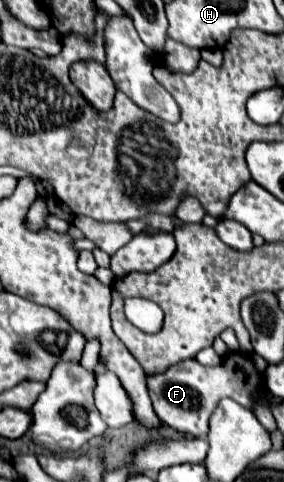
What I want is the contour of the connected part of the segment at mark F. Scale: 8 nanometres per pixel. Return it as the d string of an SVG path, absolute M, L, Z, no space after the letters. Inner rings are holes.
M228 354L220 366L202 366L198 360L182 360L162 374L152 374L146 378L148 394L156 416L178 432L208 432L208 420L220 398L232 398L238 404L252 408L252 392L262 390L262 376L256 372L250 356Z

